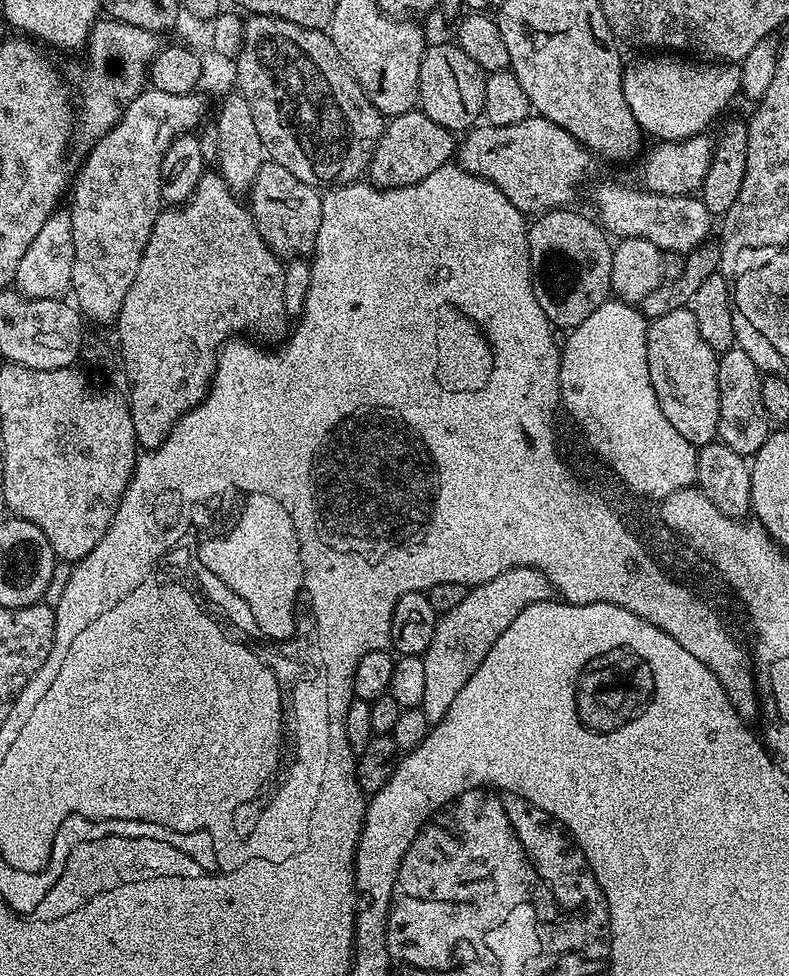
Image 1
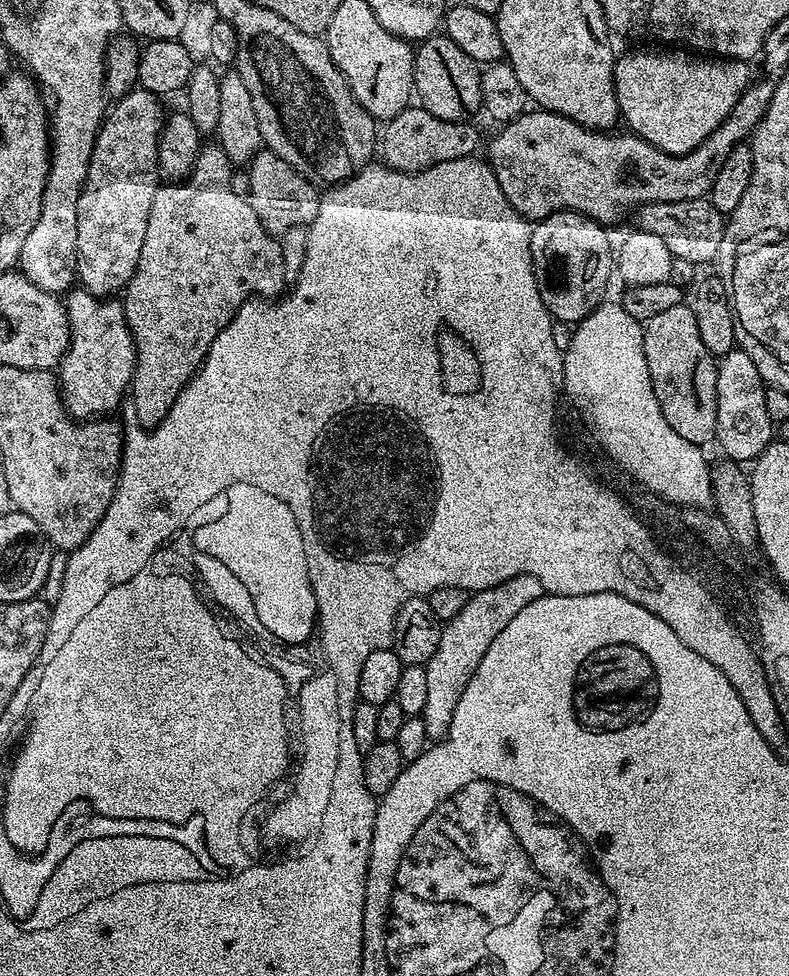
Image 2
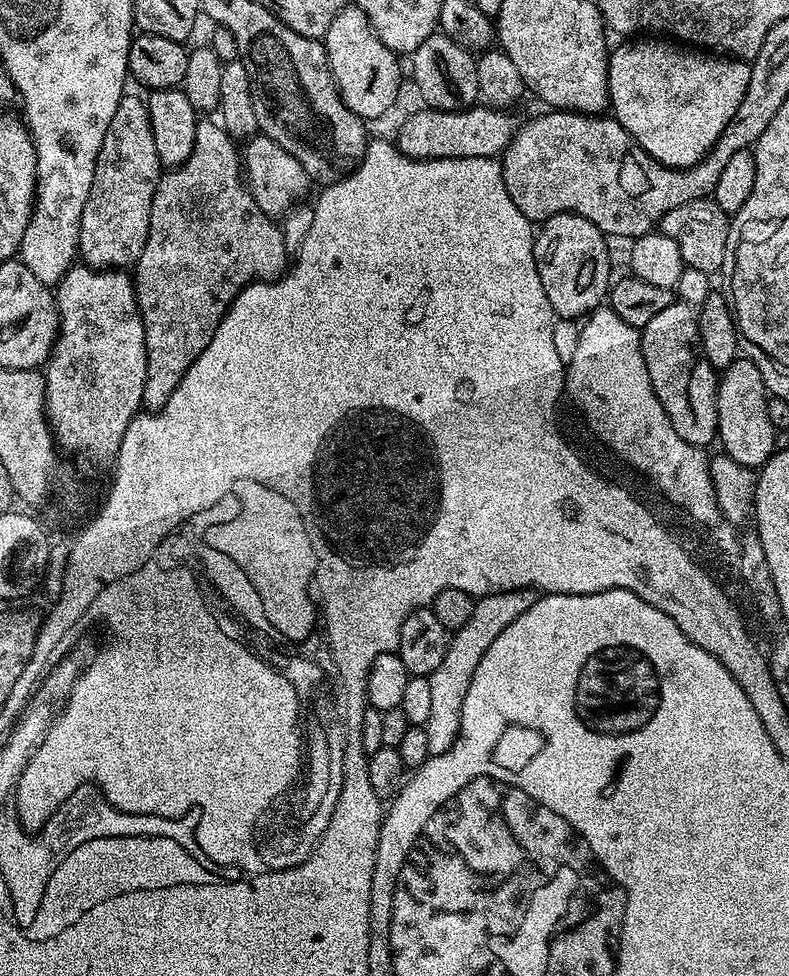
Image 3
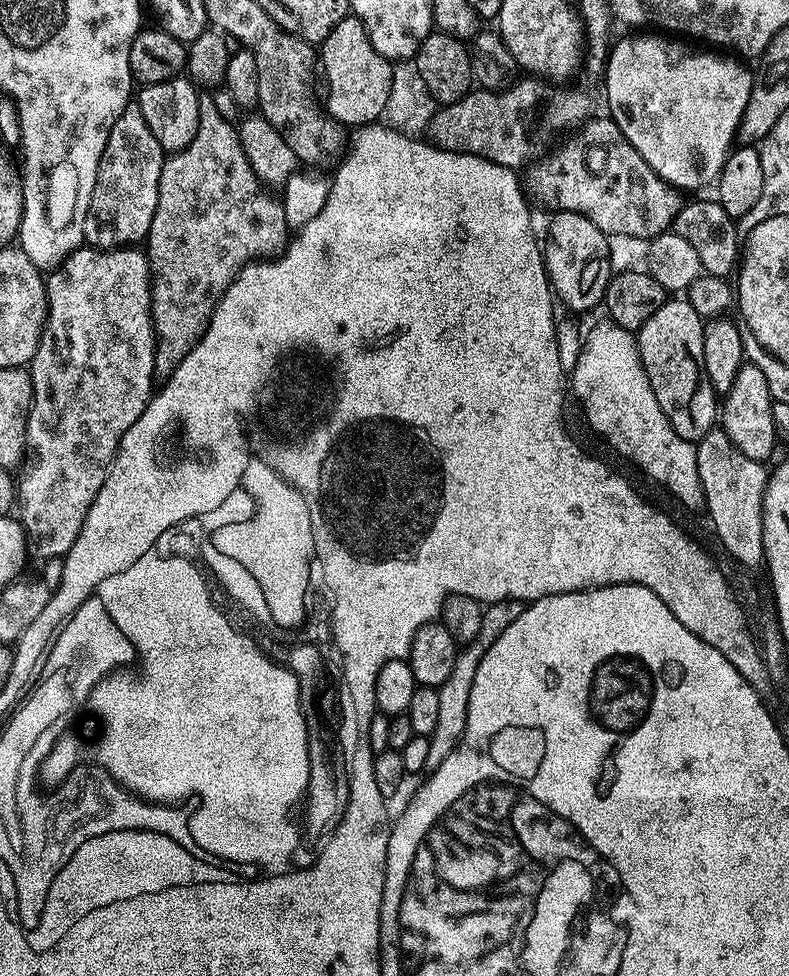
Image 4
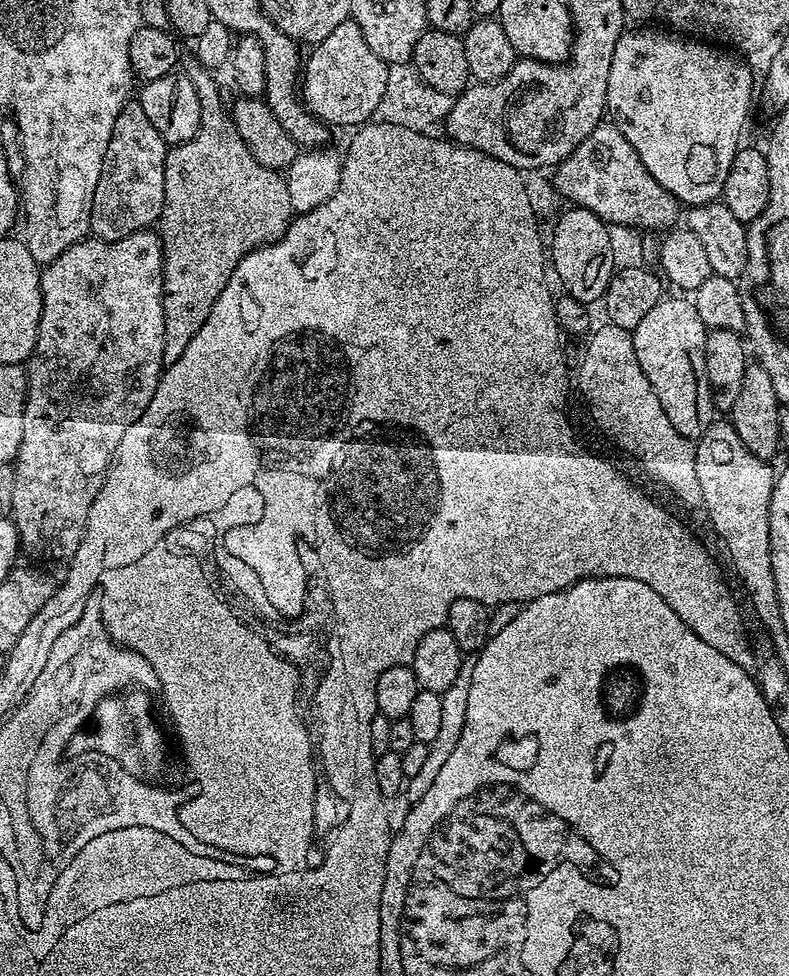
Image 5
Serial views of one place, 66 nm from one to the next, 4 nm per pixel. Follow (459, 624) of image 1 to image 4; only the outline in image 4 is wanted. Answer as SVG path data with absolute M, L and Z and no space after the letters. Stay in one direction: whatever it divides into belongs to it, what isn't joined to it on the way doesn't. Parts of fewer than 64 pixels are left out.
M499 600L497 604L490 604L484 608L481 629L468 644L463 645L457 651L454 668L450 670L450 676L446 682L442 682L436 689L438 694L438 718L434 722L434 730L428 737L430 742L430 755L426 757L426 769L437 768L440 763L449 756L458 746L462 734L466 730L466 714L470 706L470 686L474 686L474 674L478 674L478 662L482 662L482 654L490 650L494 638L522 614L525 605L519 600Z

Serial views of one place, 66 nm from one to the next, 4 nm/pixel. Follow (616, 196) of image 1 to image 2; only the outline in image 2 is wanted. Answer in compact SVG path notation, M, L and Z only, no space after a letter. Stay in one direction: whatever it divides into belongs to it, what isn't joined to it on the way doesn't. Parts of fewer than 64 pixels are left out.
M711 199L641 204L636 214L638 228L662 238L666 248L675 259L686 258L686 262L703 266L719 254L720 247L725 247L724 225L726 220L722 213L712 205Z

